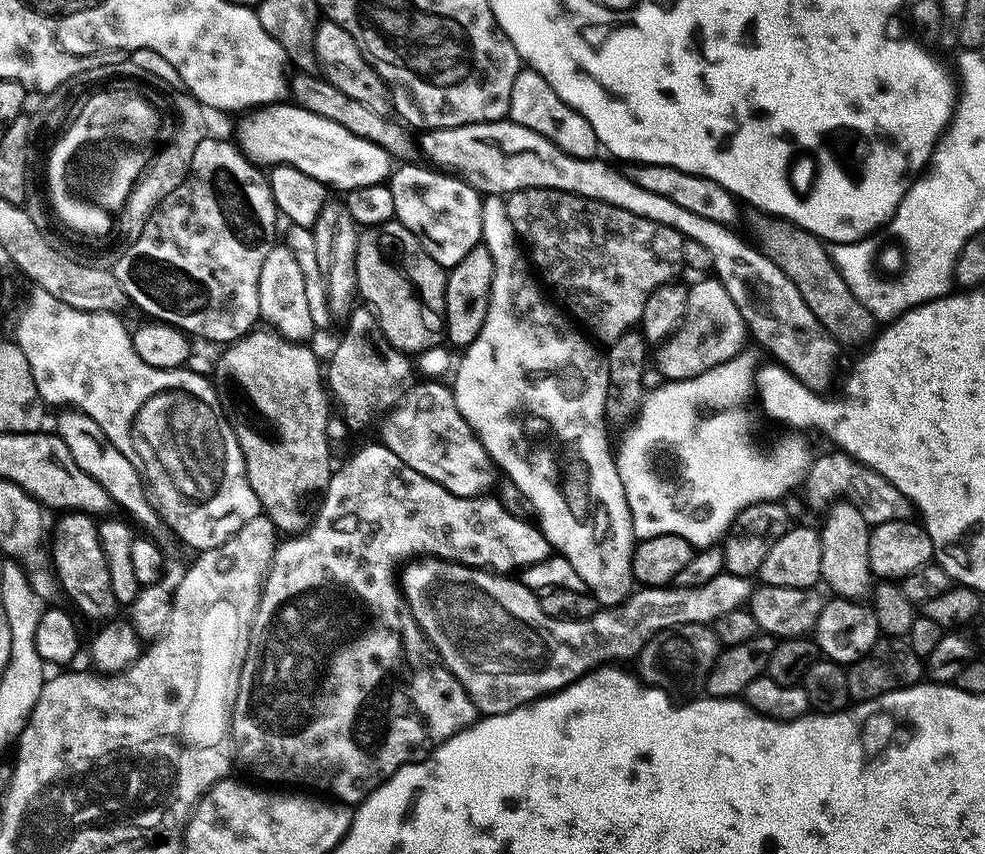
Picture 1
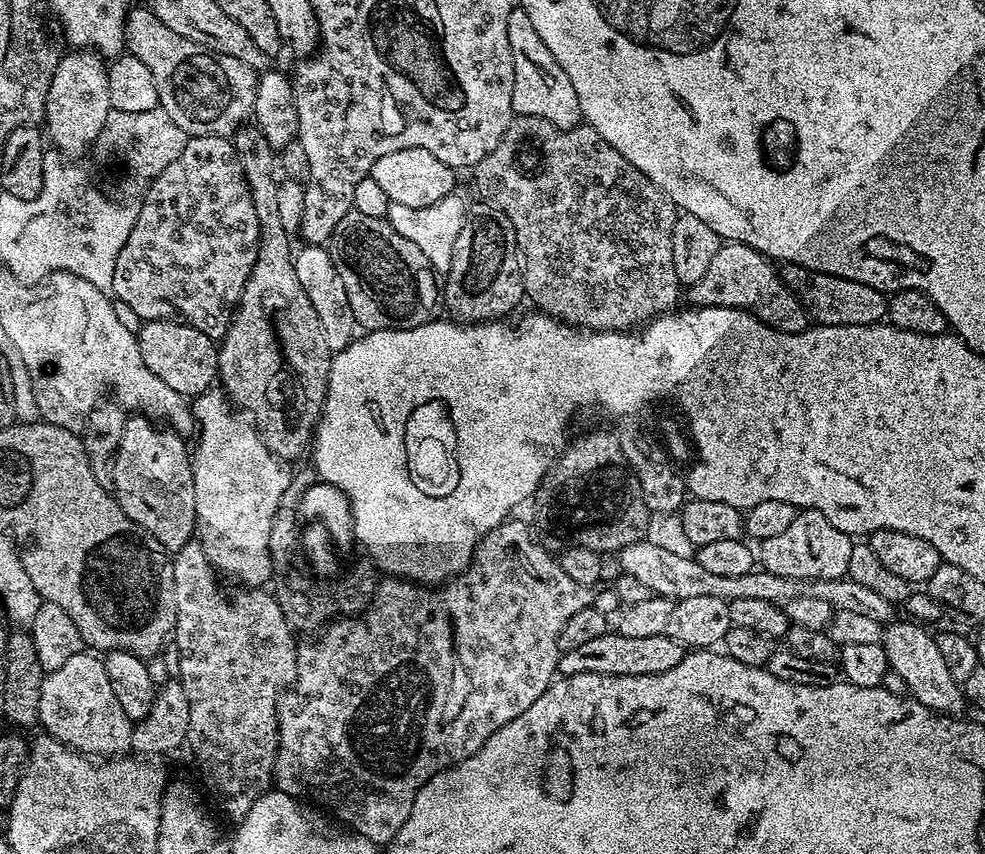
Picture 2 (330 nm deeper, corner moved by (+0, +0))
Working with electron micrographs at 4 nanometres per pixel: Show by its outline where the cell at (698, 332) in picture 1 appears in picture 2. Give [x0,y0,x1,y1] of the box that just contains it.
[686,242,810,332]

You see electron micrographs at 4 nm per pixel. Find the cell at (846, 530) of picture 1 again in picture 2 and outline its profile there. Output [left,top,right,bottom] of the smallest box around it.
[882,619,966,714]

